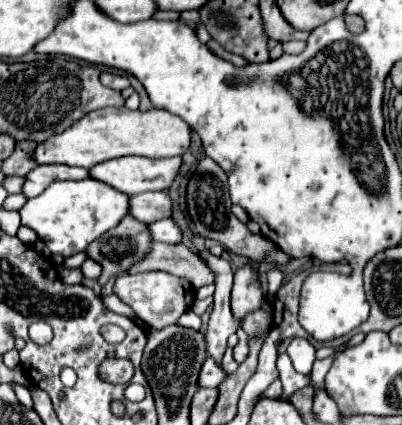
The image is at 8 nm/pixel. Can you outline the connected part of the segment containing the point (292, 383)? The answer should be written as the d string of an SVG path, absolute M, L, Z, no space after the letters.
M286 354L278 356L278 372L282 376L282 386L284 386L284 398L290 396L292 392L310 386L310 374L298 374Z

